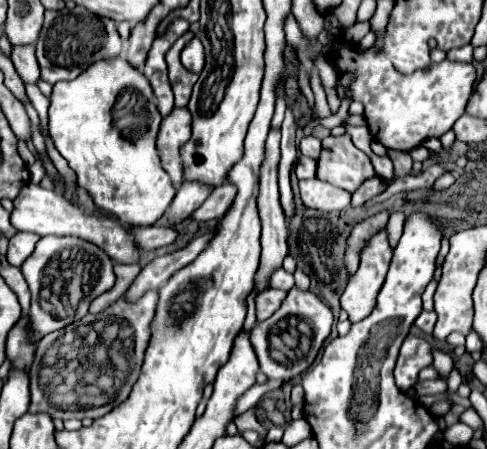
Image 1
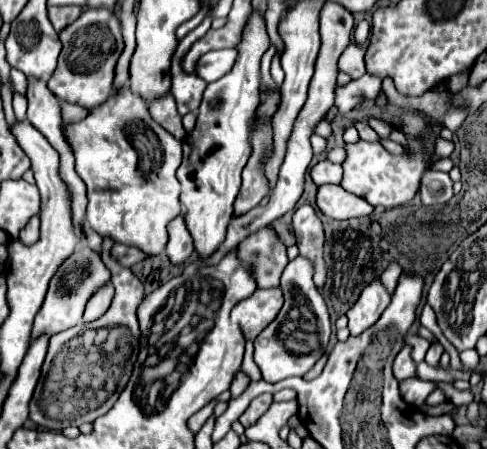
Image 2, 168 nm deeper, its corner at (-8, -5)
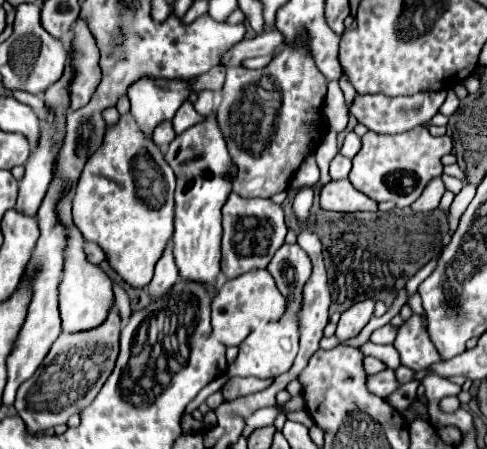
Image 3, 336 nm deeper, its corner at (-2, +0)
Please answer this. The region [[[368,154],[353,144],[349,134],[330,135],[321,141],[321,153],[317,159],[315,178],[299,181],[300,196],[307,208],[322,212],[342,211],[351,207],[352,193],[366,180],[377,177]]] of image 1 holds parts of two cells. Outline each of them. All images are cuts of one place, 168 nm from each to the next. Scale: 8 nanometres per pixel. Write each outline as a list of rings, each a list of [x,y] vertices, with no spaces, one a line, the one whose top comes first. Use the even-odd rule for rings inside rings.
[[[349,134],[330,135],[321,141],[316,178],[348,192],[355,192],[366,180],[377,177],[368,154],[353,144]]]
[[[319,178],[300,180],[299,187],[302,202],[307,208],[336,212],[351,207],[351,192],[323,182]]]

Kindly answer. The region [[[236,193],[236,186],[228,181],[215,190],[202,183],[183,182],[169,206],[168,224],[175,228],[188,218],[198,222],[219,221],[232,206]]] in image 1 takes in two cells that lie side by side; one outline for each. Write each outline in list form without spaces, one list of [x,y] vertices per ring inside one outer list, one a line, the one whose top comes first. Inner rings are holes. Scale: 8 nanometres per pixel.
[[[226,181],[223,186],[211,191],[200,208],[192,213],[191,219],[198,222],[221,220],[232,206],[236,193],[236,186]]]
[[[183,182],[169,206],[168,224],[171,228],[191,219],[191,215],[210,196],[212,189],[198,182]]]

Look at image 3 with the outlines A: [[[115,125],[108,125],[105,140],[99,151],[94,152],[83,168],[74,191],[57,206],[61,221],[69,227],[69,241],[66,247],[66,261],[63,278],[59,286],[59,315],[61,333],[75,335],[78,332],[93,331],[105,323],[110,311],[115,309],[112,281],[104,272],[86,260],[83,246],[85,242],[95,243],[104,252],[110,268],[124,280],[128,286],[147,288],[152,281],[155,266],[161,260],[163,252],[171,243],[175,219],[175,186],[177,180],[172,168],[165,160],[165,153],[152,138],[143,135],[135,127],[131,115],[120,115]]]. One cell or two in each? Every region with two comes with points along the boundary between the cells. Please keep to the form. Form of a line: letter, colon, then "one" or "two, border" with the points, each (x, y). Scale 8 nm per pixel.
A: two, border (74, 191), (72, 193), (70, 218), (72, 224), (85, 241)

